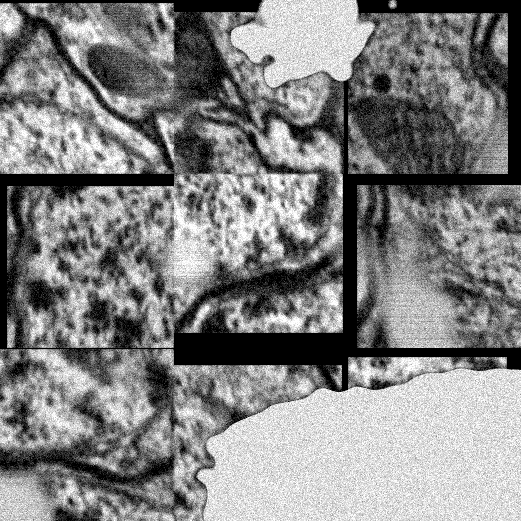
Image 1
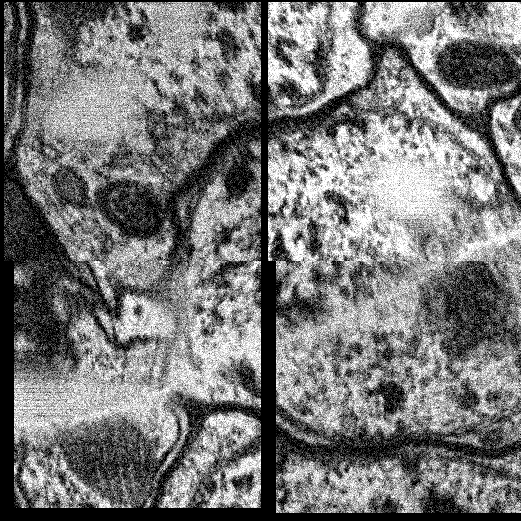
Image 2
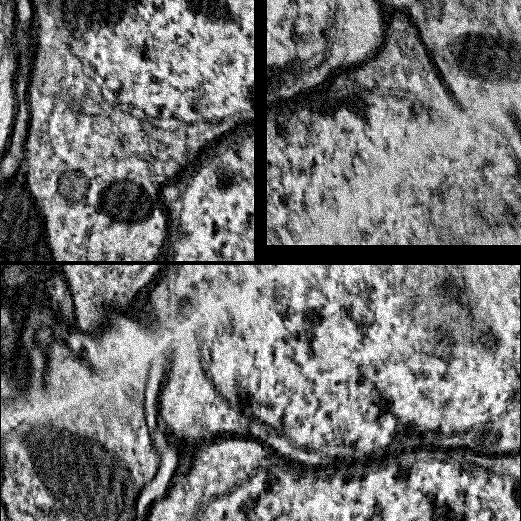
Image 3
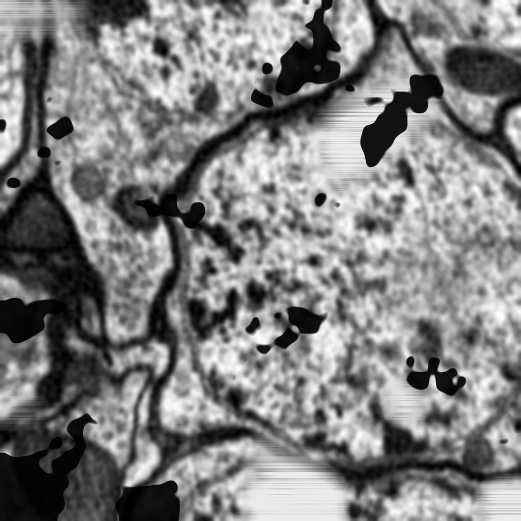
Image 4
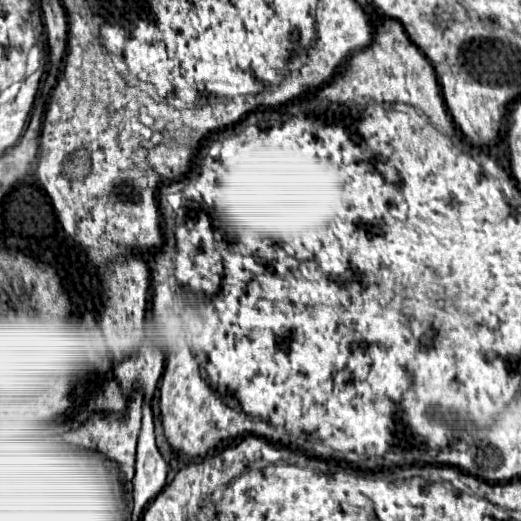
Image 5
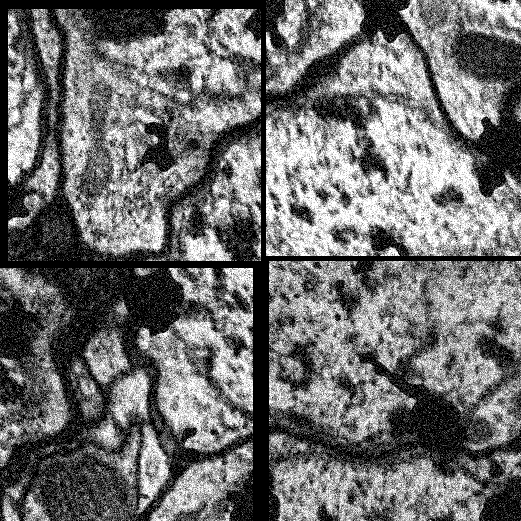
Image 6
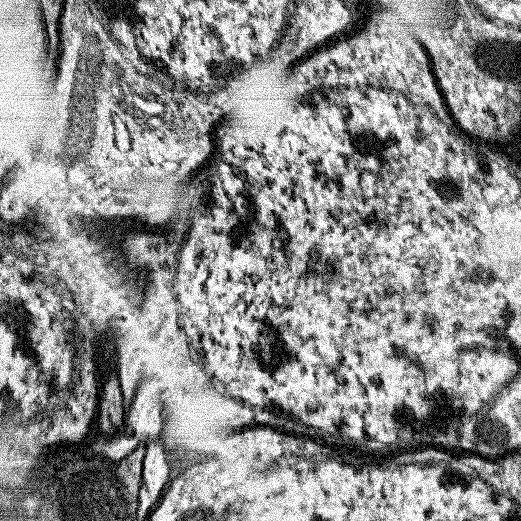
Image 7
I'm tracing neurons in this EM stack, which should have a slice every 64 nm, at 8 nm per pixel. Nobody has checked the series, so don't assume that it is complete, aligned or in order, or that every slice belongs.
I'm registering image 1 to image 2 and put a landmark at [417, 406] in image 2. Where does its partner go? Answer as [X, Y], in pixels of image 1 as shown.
[47, 423]

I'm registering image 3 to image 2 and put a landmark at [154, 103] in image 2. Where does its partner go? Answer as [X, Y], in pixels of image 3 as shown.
[151, 114]

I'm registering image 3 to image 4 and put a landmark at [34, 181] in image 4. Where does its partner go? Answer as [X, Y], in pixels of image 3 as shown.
[14, 181]

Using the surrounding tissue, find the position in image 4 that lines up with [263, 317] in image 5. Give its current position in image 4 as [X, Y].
[268, 329]

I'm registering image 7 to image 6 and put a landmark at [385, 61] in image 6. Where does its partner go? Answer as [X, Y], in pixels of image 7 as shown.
[379, 57]

